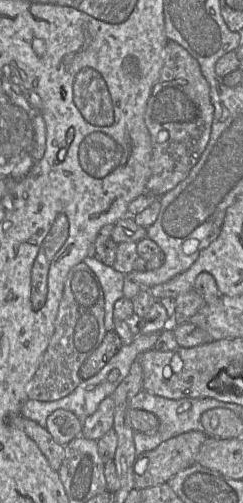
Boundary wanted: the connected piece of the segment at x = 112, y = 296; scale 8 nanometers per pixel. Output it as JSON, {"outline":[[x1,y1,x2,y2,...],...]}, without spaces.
{"outline":[[87,256,84,262,98,277,104,292,105,328,107,331,114,330,114,306,115,302,124,296,125,275,92,256]]}

